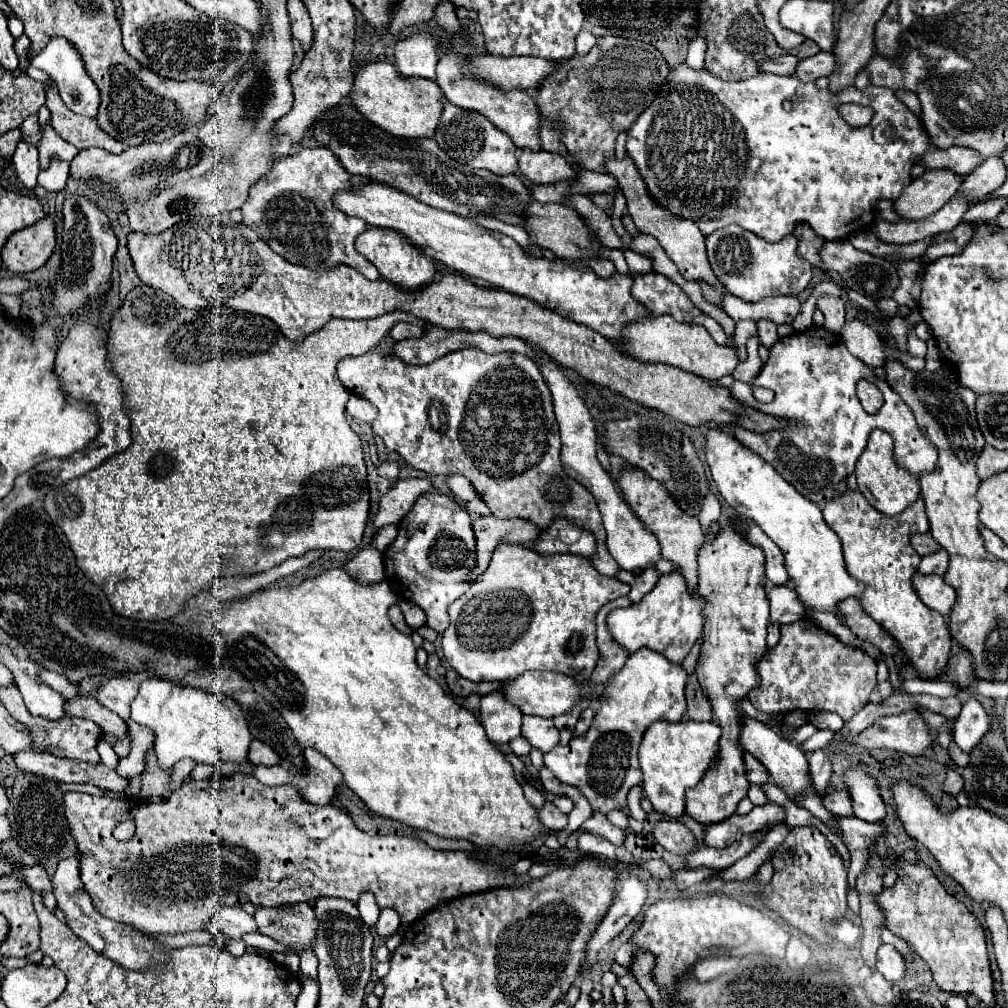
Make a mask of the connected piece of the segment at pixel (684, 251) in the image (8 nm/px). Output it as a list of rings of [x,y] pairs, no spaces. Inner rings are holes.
[[[608,159],[608,163],[604,163],[604,167],[608,169],[610,175],[616,177],[624,197],[626,197],[626,207],[628,207],[628,213],[634,221],[634,225],[638,227],[640,233],[648,233],[652,237],[656,237],[662,245],[662,249],[666,251],[666,255],[674,261],[674,265],[678,267],[680,275],[688,281],[696,281],[696,279],[704,279],[712,285],[720,285],[718,279],[714,277],[712,269],[710,269],[710,263],[706,259],[706,247],[704,247],[704,235],[700,233],[700,229],[696,227],[696,223],[692,221],[686,221],[678,215],[672,215],[664,205],[656,205],[654,199],[650,199],[648,195],[648,187],[642,179],[642,175],[638,175],[638,167],[636,163],[632,163],[632,159]]]

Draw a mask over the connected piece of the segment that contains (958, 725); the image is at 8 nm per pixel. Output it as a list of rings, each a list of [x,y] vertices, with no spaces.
[[[970,697],[962,705],[962,711],[960,711],[958,719],[954,721],[956,745],[964,753],[968,753],[968,751],[972,751],[972,747],[976,747],[976,743],[980,743],[980,739],[984,739],[988,729],[990,729],[990,717],[988,717],[986,709],[980,707],[978,699]]]

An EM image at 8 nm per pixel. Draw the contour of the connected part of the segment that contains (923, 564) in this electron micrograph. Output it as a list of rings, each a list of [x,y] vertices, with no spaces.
[[[944,549],[922,557],[918,565],[918,573],[922,575],[944,575],[948,569],[948,553]]]

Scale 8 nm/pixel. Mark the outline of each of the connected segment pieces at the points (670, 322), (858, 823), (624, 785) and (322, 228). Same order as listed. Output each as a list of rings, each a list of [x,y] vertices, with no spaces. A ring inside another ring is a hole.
[[[670,315],[632,323],[630,327],[624,329],[624,343],[620,347],[624,353],[632,355],[634,359],[652,361],[652,363],[668,363],[684,371],[696,373],[704,379],[720,379],[724,375],[732,375],[740,363],[736,355],[736,347],[718,345],[714,343],[710,333],[702,325],[678,323]]]
[[[854,815],[838,819],[838,825],[842,829],[842,841],[846,843],[850,855],[852,855],[852,865],[848,869],[848,885],[854,889],[860,871],[866,867],[870,847],[880,837],[886,837],[888,831],[880,823],[872,825],[872,823],[866,823],[862,819],[856,819]]]
[[[648,647],[638,649],[636,653],[630,655],[624,669],[610,677],[610,681],[606,685],[606,699],[598,707],[590,729],[582,737],[574,737],[566,747],[558,745],[552,751],[544,753],[544,765],[562,783],[576,785],[586,795],[586,799],[590,801],[594,811],[608,813],[612,809],[620,809],[626,801],[630,787],[642,783],[642,773],[640,773],[640,765],[638,765],[638,745],[640,745],[642,733],[646,731],[648,725],[652,725],[658,719],[666,719],[666,721],[682,719],[682,715],[686,713],[686,697],[684,697],[686,681],[688,681],[688,673],[684,671],[682,665],[672,663],[670,659],[666,659],[658,651],[650,651]]]
[[[328,147],[300,149],[296,155],[276,159],[270,173],[252,187],[240,209],[244,217],[242,221],[254,229],[272,251],[292,263],[320,269],[344,263],[356,267],[364,277],[374,281],[380,279],[378,269],[354,249],[354,239],[368,227],[368,223],[340,213],[334,205],[334,195],[338,191],[358,189],[368,183],[372,183],[368,177],[348,173]]]

